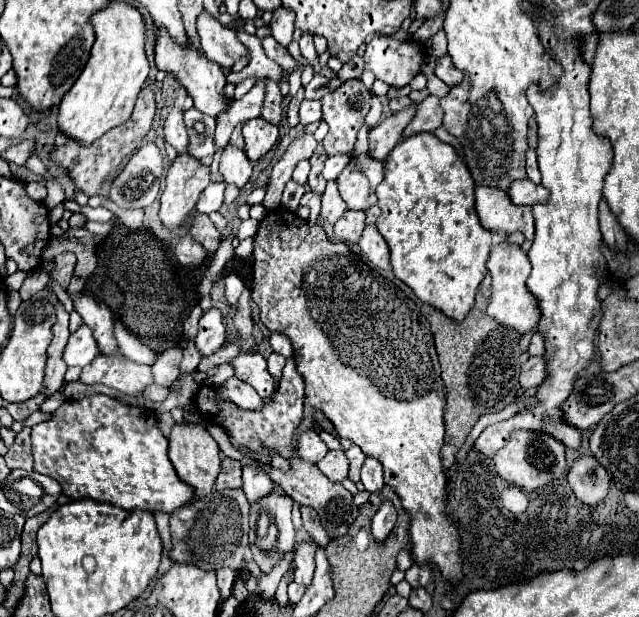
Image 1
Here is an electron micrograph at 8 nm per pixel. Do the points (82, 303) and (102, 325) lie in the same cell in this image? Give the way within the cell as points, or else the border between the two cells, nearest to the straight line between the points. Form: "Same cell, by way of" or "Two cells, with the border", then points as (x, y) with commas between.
Same cell, by way of (95, 314)

